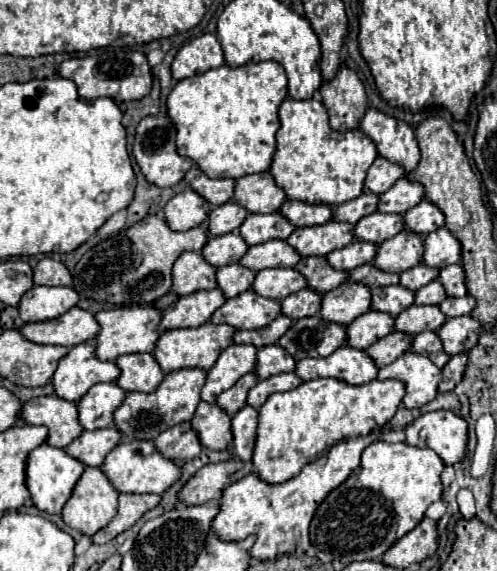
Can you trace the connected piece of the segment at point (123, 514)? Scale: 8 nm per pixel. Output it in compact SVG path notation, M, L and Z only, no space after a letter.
M124 493L118 497L118 513L116 517L98 533L92 535L92 543L108 543L122 531L130 529L146 511L154 509L160 503L160 495L134 495Z

